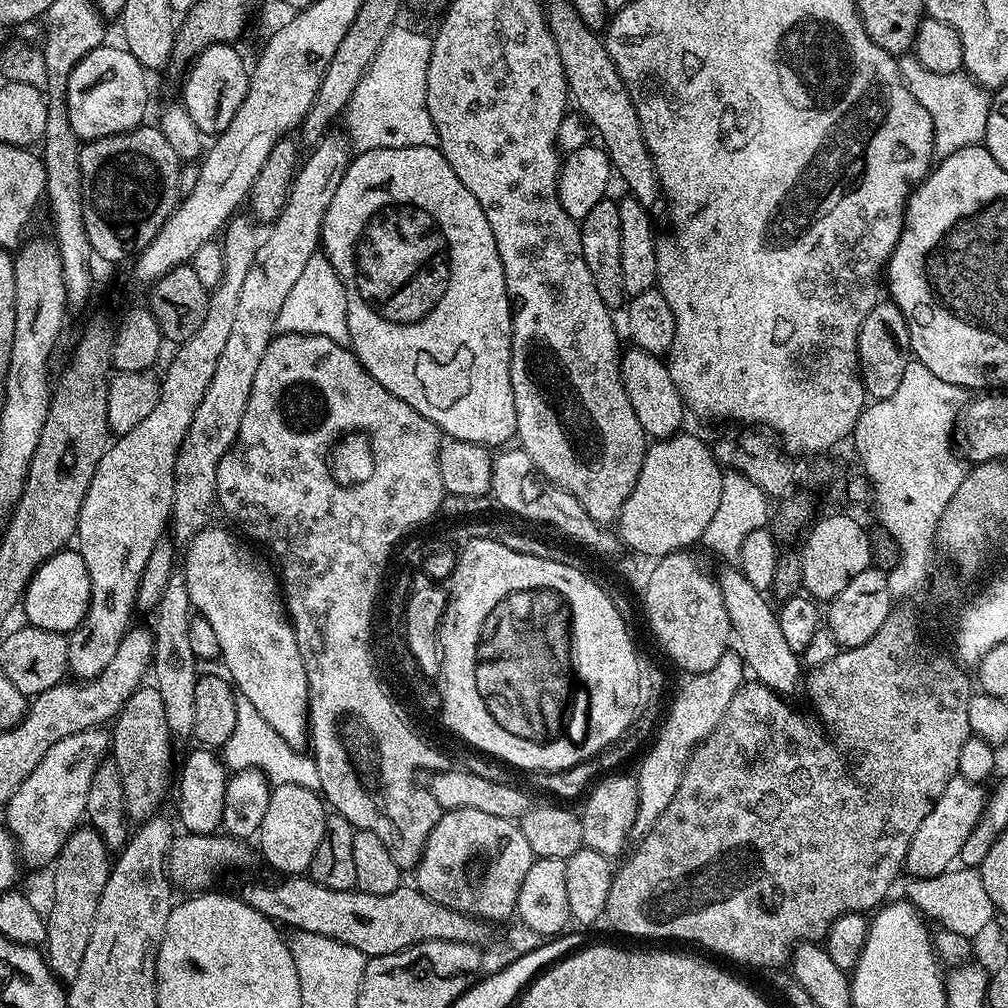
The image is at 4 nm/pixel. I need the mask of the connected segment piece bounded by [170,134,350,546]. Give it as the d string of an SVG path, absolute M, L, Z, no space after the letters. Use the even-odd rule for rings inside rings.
M329 134L320 140L311 149L312 152L308 157L303 157L302 167L299 167L296 171L296 176L292 180L292 189L288 192L288 201L286 206L282 206L282 210L276 216L276 219L271 221L270 227L272 228L268 232L268 237L260 240L260 249L258 254L254 258L254 266L250 266L248 277L245 279L242 286L242 294L238 294L238 307L232 323L231 333L228 335L226 346L222 350L222 354L218 358L218 366L214 370L214 378L210 378L210 386L206 390L206 394L202 398L202 402L198 406L198 410L194 410L194 422L190 422L190 430L186 430L186 438L182 442L180 447L180 453L176 455L176 469L174 470L174 502L172 503L172 518L170 521L170 532L176 535L176 540L181 546L187 545L196 535L202 531L203 528L209 527L210 520L208 515L211 514L212 508L214 512L214 505L216 504L216 483L218 482L218 466L222 462L224 455L232 449L232 443L236 441L236 435L238 430L242 426L242 414L246 414L246 402L250 402L250 388L254 386L254 374L258 374L258 366L262 362L262 358L268 352L270 342L274 339L274 333L276 332L276 323L278 322L278 313L282 310L282 302L286 302L287 296L290 295L290 290L294 286L294 282L298 282L299 276L302 275L302 269L306 267L306 262L310 262L310 258L317 255L318 249L321 247L320 243L320 231L322 230L322 222L326 218L326 206L330 206L330 201L333 200L334 194L338 191L338 186L342 182L344 177L344 171L348 169L348 162L350 159L350 145L343 135L335 136L335 134Z

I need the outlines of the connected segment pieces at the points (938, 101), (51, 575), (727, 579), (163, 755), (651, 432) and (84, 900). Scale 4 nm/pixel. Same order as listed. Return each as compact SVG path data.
M905 54L899 57L900 73L914 98L926 106L930 122L934 122L933 153L943 158L962 150L966 146L981 143L988 111L992 105L989 89L976 83L967 72L961 70L954 74L934 74L918 62L915 55Z
M61 550L44 561L36 571L22 597L22 609L33 628L70 634L84 621L90 606L90 574L79 551Z
M724 566L722 568L720 580L718 576L720 597L726 606L726 614L730 618L735 643L736 640L740 643L738 651L744 658L747 671L751 675L753 672L756 675L753 677L770 690L780 693L785 698L791 697L791 692L802 684L801 657L787 645L786 637L782 634L777 609L768 605L769 597L761 589L755 588L745 578L739 567Z
M141 686L126 702L110 728L110 756L122 774L122 790L129 821L143 822L161 811L160 803L167 798L168 787L174 784L172 743L174 737L166 722L162 694L158 694L155 686Z
M632 346L629 349L629 352L627 349L621 355L620 373L626 394L630 398L630 406L634 406L634 414L638 414L638 422L642 422L645 436L658 441L677 435L681 431L680 423L684 420L686 405L678 386L674 386L674 378L670 378L667 363L641 348Z
M77 826L56 856L51 869L52 913L49 911L46 916L46 959L48 968L61 982L78 978L78 966L82 966L86 945L94 930L94 917L98 915L98 902L102 902L102 890L106 890L113 863L109 849L105 848L100 836L90 826Z

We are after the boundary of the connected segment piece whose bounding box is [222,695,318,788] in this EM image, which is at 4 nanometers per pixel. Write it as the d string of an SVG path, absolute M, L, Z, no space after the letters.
M237 695L236 709L238 718L234 718L234 734L230 734L222 749L222 759L232 772L257 768L272 786L293 784L307 788L317 787L316 763L313 762L311 755L301 754L289 746L282 738L282 734L278 734L278 730L274 730L274 726L270 726L270 722L266 722L266 718L262 718L262 714L254 710L254 706L250 706L245 696Z

